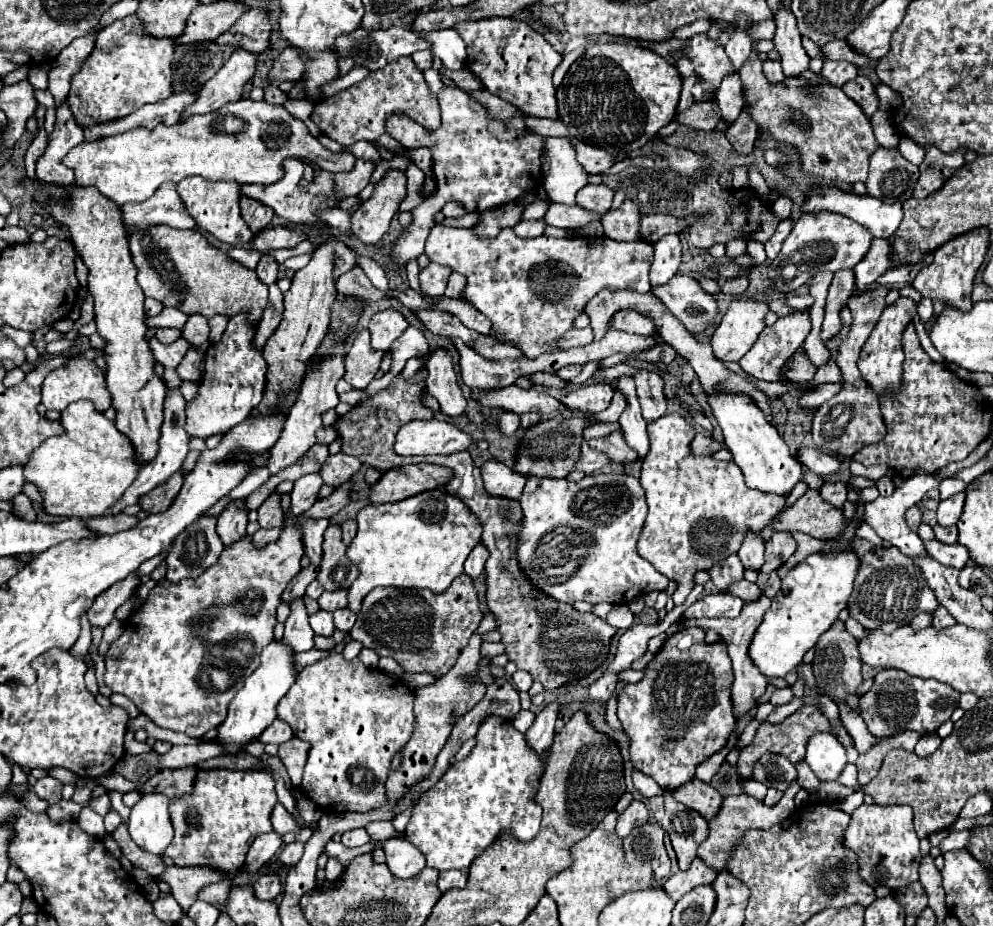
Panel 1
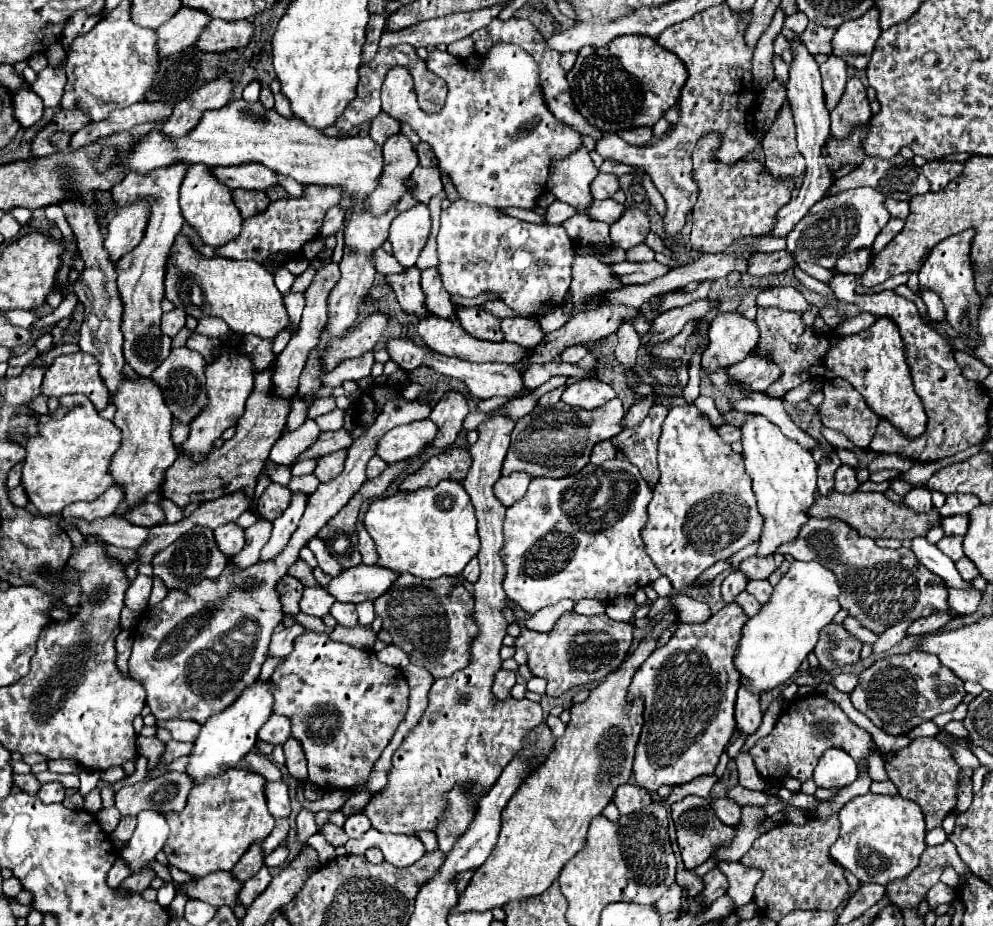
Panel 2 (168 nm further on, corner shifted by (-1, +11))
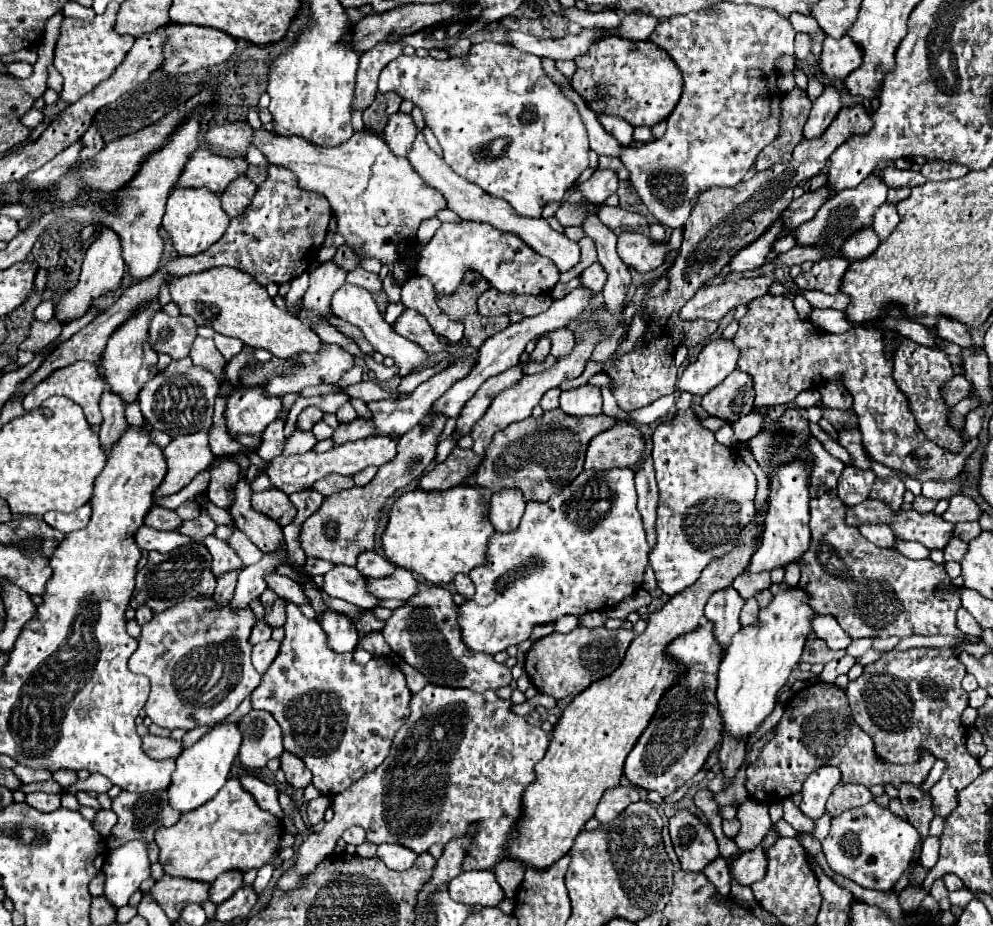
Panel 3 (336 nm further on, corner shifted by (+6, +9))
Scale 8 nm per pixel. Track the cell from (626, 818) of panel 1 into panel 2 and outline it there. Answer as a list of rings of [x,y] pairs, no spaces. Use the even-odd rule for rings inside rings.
[[[623,784],[615,790],[613,802],[617,804],[619,814],[625,816],[625,814],[631,814],[635,810],[649,806],[653,800],[651,800],[651,794],[645,788],[635,786],[635,784]]]

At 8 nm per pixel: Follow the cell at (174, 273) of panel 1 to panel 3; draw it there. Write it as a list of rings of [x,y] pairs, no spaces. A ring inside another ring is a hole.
[[[214,268],[170,282],[172,300],[180,306],[180,312],[194,318],[198,326],[210,326],[218,334],[242,340],[246,346],[264,348],[280,358],[290,358],[300,352],[318,352],[322,342],[318,334],[292,312],[278,310],[268,296],[266,288],[256,286],[252,276],[232,268]]]

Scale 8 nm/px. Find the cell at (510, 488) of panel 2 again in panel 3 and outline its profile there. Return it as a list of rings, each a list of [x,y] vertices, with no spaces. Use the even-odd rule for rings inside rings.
[[[500,490],[500,494],[492,494],[490,504],[490,522],[496,532],[512,532],[518,528],[524,514],[524,500],[518,490]]]

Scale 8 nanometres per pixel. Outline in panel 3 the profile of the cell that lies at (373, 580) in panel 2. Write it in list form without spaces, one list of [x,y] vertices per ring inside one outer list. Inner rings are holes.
[[[398,568],[392,576],[386,576],[382,580],[368,580],[372,582],[372,590],[380,594],[382,600],[386,598],[402,598],[408,600],[410,596],[418,594],[418,582],[412,576],[412,572]]]

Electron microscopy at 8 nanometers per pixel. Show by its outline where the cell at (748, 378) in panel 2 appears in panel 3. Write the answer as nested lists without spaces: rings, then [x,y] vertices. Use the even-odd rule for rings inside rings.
[[[734,370],[712,394],[702,398],[702,408],[716,418],[734,424],[740,416],[754,410],[754,388],[748,374]]]

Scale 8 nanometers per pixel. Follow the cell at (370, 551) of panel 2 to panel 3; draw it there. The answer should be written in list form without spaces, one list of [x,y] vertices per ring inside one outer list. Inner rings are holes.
[[[368,552],[368,554],[360,556],[356,568],[366,578],[386,578],[386,576],[394,574],[394,570],[396,570],[396,566],[392,562],[388,562],[384,556],[380,556],[376,552]]]

